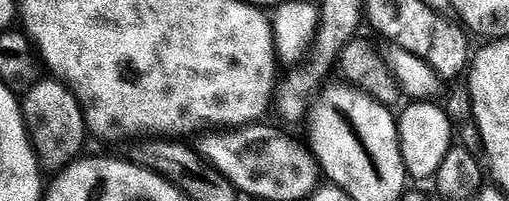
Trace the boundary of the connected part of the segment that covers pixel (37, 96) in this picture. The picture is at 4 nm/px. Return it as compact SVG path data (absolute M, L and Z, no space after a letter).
M43 79L36 83L36 87L26 92L20 104L34 151L38 155L39 162L47 170L61 171L71 161L79 160L83 152L81 149L86 145L88 130L82 104L78 102L78 96L71 89L57 79Z

